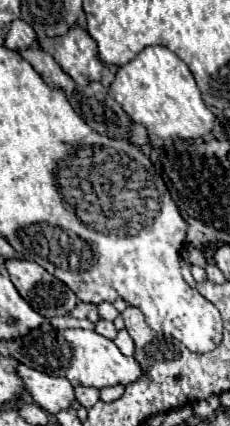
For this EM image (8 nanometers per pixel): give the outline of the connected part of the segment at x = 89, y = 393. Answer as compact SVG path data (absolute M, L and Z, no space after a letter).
M78 386L76 388L76 400L84 406L84 408L92 408L100 398L98 398L98 388L84 388Z

